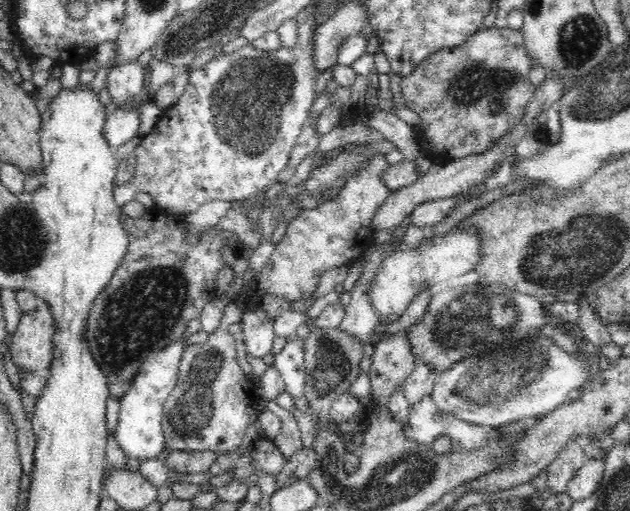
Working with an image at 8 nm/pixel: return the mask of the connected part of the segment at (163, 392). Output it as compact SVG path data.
M184 338L176 339L168 343L164 349L148 355L140 365L135 379L132 380L132 385L119 399L119 419L114 437L130 459L138 459L142 462L144 459L161 458L160 453L166 446L163 430L164 405L177 384L180 360L187 347Z

